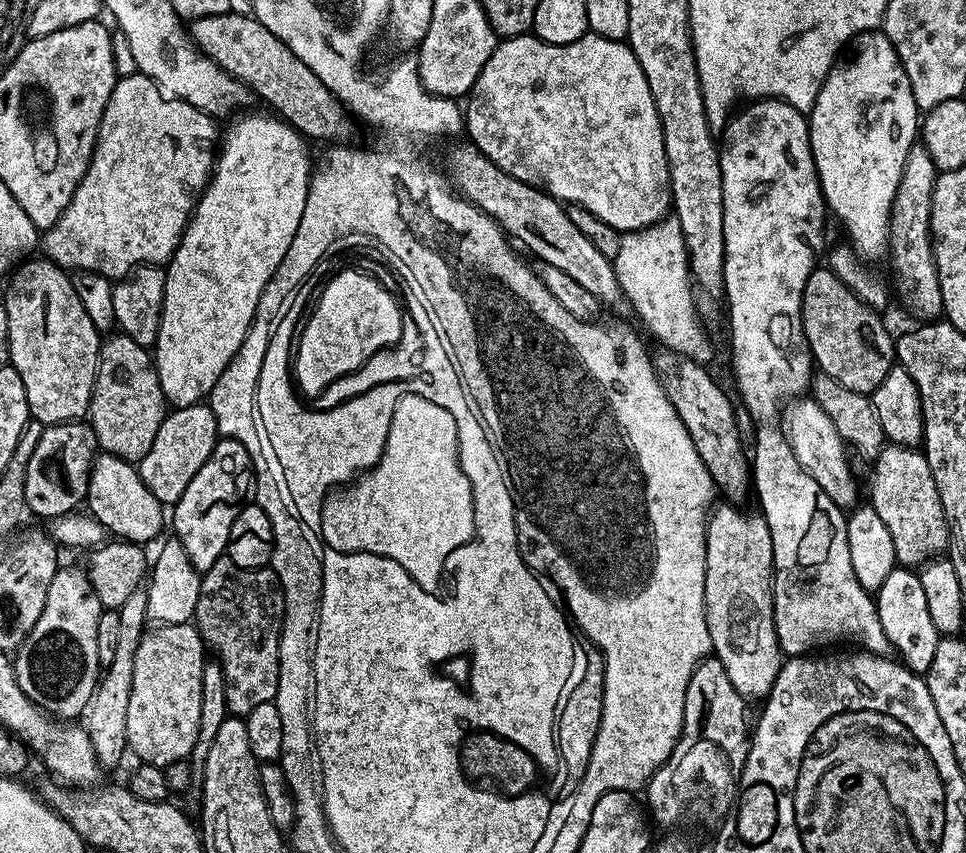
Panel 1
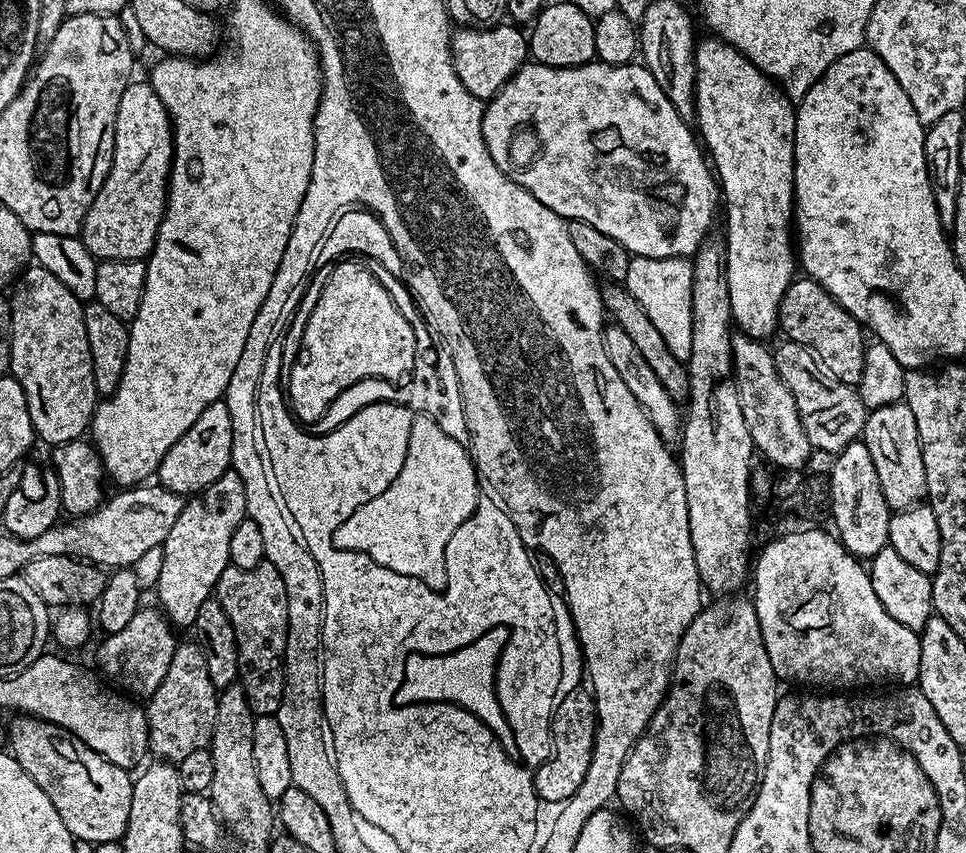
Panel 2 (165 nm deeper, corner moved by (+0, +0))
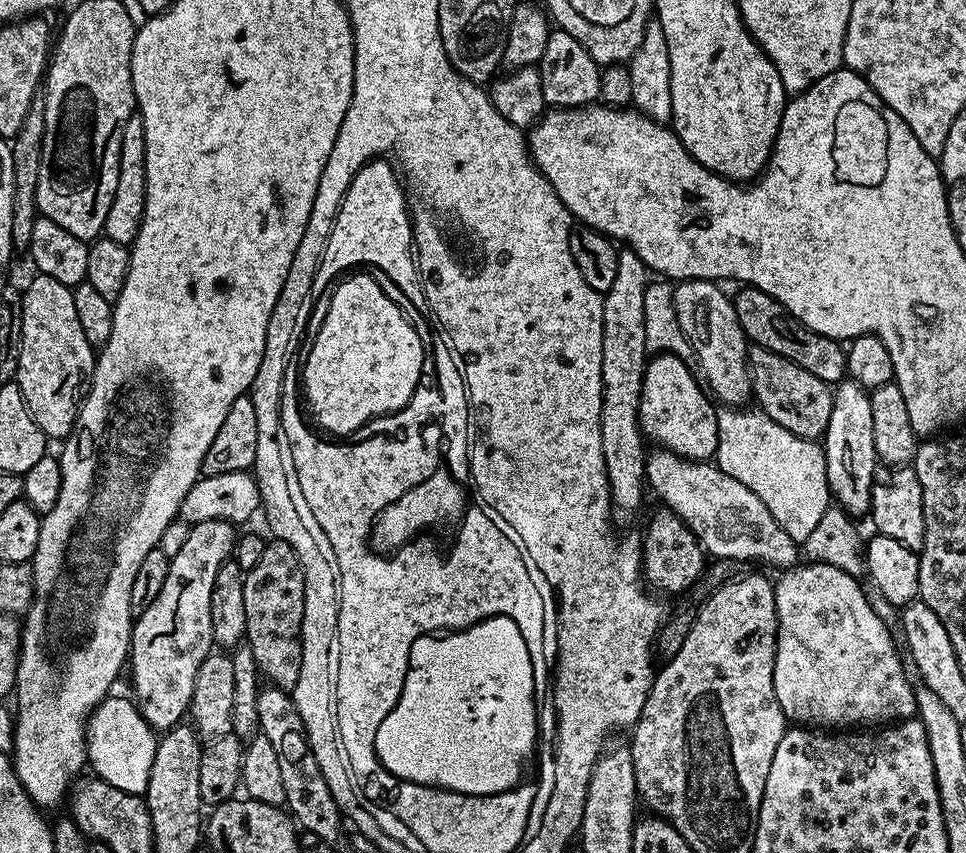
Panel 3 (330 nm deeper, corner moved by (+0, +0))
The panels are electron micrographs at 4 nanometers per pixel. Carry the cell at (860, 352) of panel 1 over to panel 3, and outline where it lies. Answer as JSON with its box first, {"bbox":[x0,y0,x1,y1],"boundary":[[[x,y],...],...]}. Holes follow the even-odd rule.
{"bbox":[734,286,848,386],"boundary":[[[751,286],[741,287],[741,292],[734,296],[738,322],[744,335],[757,348],[765,348],[774,354],[782,354],[782,358],[790,358],[802,370],[810,370],[814,378],[824,380],[835,386],[845,379],[848,370],[848,354],[845,345],[834,338],[826,338],[804,324],[799,324],[790,313],[784,311],[774,298]]]}

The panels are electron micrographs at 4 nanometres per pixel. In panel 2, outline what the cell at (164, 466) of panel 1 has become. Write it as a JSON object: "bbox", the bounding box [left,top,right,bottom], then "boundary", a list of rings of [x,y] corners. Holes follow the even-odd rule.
{"bbox":[158,399,232,498],"boundary":[[[223,399],[216,400],[190,426],[190,430],[178,439],[160,464],[158,480],[161,485],[188,498],[200,494],[211,486],[224,472],[229,470],[232,463],[232,428],[231,414]]]}

